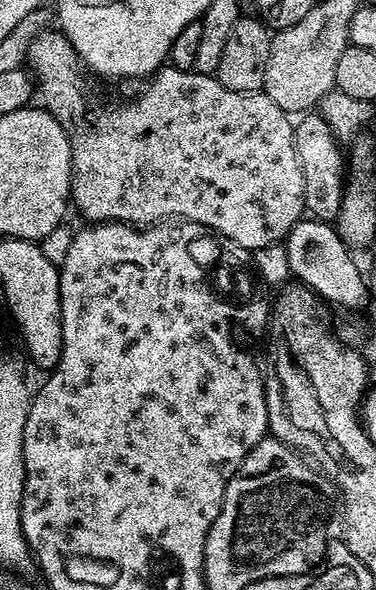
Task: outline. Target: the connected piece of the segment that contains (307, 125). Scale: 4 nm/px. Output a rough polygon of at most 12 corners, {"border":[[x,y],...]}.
{"border":[[319,113],[295,124],[304,210],[335,220],[346,182],[338,137]]}

